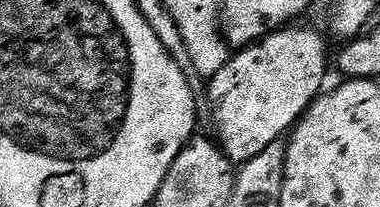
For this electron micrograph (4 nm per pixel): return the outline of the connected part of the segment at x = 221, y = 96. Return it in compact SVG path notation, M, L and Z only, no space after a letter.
M292 23L254 45L240 48L236 57L228 56L225 67L209 78L207 97L219 132L217 141L232 163L253 159L269 143L290 134L315 98L324 92L328 38L303 24Z

